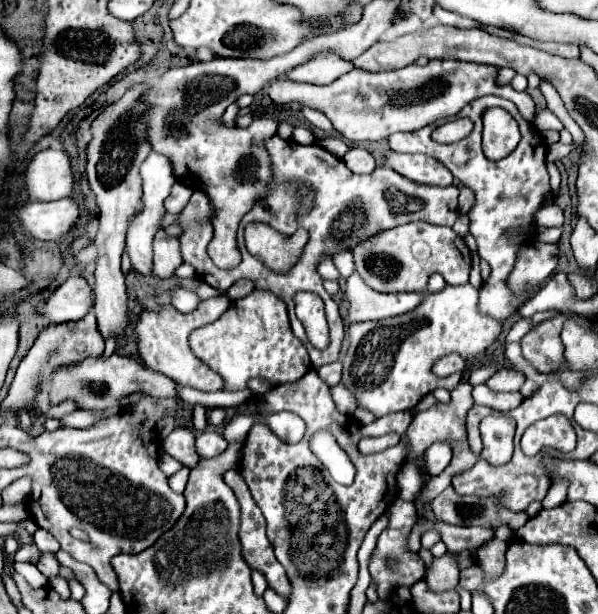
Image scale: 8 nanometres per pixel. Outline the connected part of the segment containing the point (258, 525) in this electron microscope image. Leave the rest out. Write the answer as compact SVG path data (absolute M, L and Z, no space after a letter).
M228 470L224 472L224 482L234 490L238 502L240 502L240 544L242 544L242 556L244 556L244 562L250 566L250 570L258 570L266 576L266 582L272 590L276 590L280 596L288 598L290 594L290 582L284 574L284 568L282 564L276 560L274 556L274 550L272 550L272 544L268 542L266 538L266 524L264 524L264 516L260 512L260 508L256 506L256 502L252 500L252 494L248 492L248 484L244 482L244 476L238 472L238 470Z

